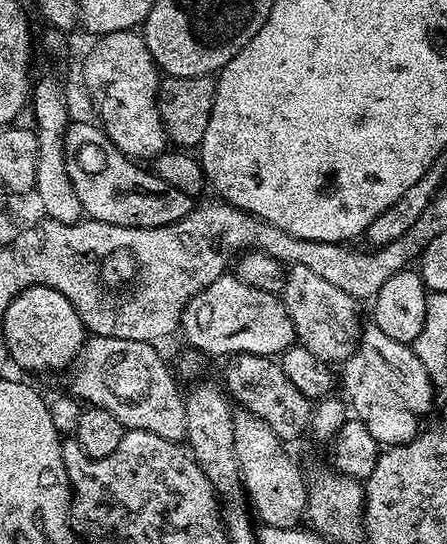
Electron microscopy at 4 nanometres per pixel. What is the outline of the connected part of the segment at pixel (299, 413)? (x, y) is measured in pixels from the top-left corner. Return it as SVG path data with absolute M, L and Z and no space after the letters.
M242 352L233 355L227 364L228 369L224 372L224 380L229 388L227 391L239 407L248 408L255 416L265 420L285 442L292 442L295 436L306 432L312 418L313 405L304 397L302 390L298 390L298 386L286 378L280 363L271 356Z

